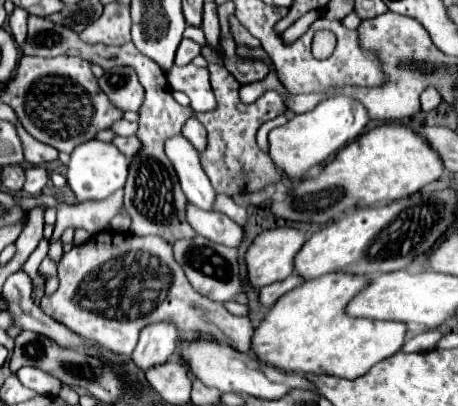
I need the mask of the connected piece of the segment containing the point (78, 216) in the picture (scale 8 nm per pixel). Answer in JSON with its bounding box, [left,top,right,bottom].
[52,188,124,241]

